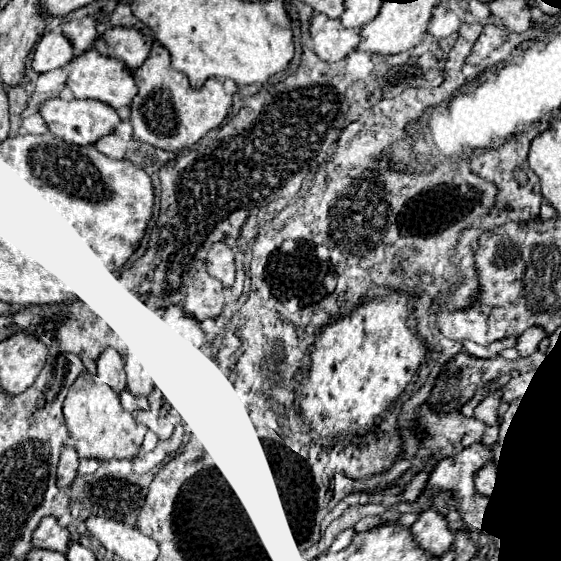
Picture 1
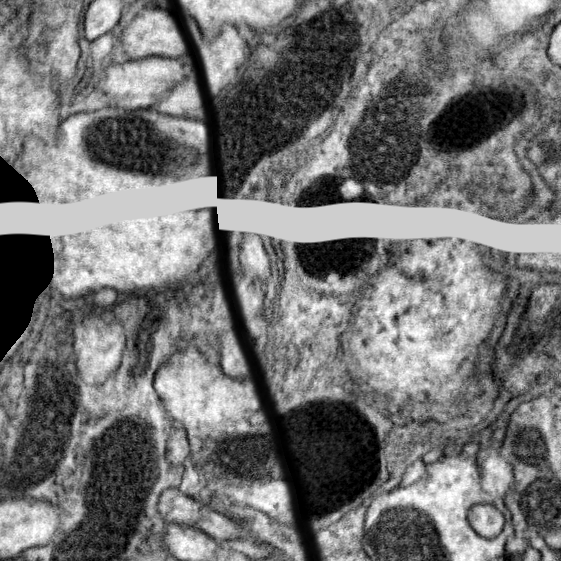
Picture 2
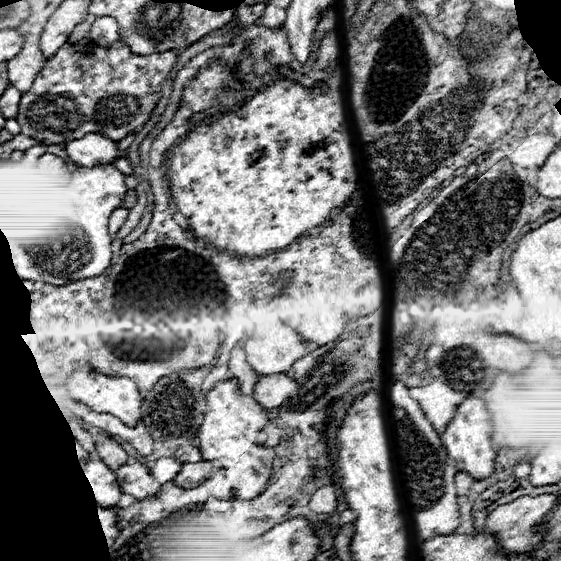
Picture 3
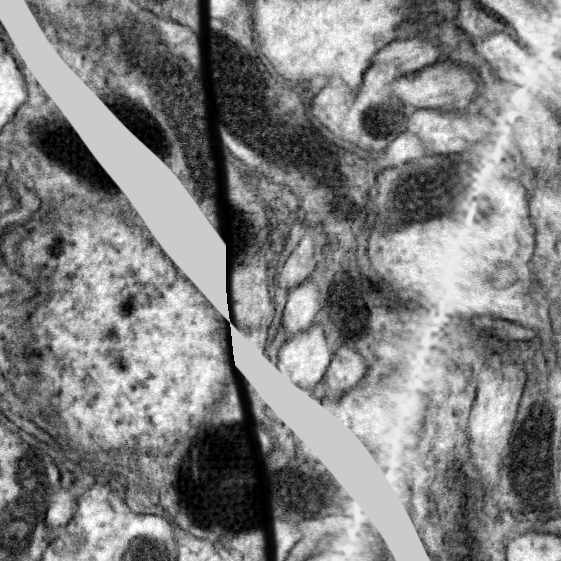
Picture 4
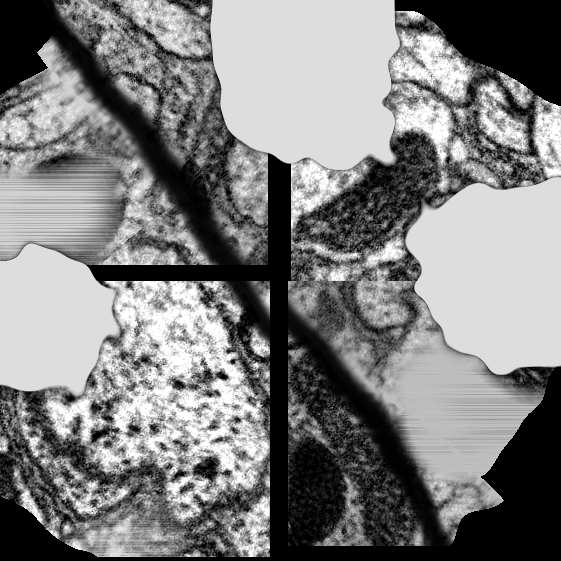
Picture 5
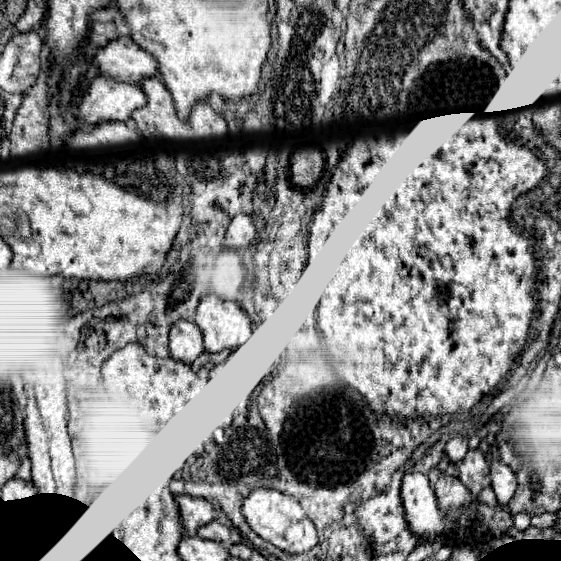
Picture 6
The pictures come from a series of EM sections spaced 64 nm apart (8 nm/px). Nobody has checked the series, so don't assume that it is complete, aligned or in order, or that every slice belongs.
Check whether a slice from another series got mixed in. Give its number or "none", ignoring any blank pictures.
none

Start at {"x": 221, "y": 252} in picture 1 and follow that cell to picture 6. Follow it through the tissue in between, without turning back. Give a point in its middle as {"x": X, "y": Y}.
{"x": 242, "y": 231}

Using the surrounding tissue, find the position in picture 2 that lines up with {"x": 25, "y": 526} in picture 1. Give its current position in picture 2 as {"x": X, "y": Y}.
{"x": 145, "y": 501}

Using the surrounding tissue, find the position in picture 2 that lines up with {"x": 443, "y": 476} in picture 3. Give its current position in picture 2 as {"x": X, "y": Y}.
{"x": 117, "y": 117}

